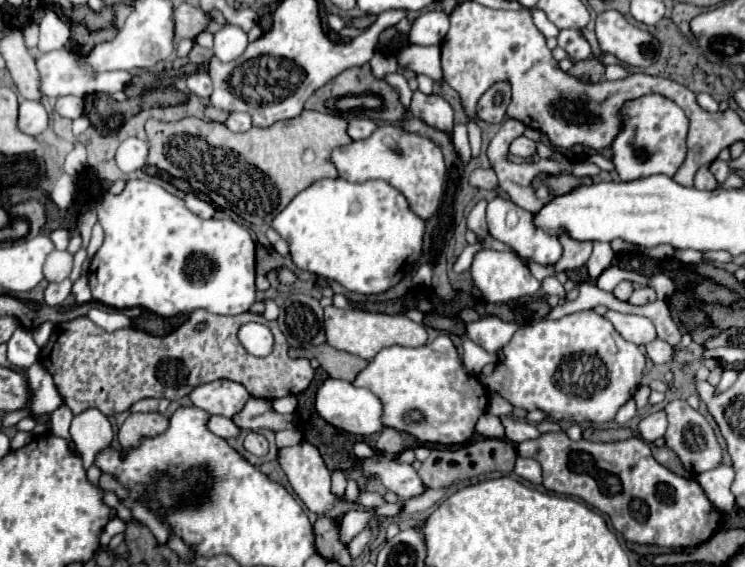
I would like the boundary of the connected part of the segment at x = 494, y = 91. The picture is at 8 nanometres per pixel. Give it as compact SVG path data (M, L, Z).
M507 82L493 84L479 100L477 114L489 124L501 124L505 120L507 106L511 102L511 86Z

